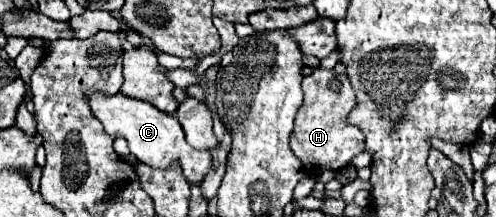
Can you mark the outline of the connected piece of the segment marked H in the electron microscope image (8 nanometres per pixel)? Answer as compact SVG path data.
M316 68L310 76L302 80L304 104L296 112L294 132L290 136L290 146L294 156L304 164L310 176L320 170L340 170L350 164L354 156L364 152L364 134L360 128L348 122L352 106L356 106L354 90L346 74L334 74L334 70Z

